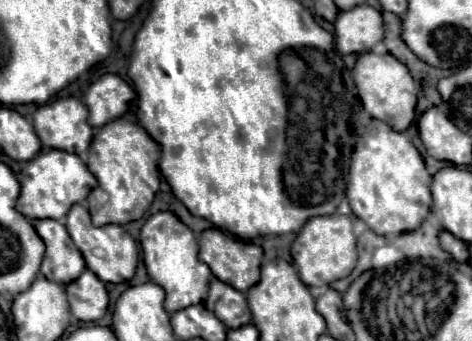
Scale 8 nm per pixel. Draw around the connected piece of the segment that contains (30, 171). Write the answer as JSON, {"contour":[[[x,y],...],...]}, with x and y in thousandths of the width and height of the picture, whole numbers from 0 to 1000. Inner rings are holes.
{"contour":[[[125,437],[87,443],[49,496],[36,613],[61,642],[129,642],[142,630],[150,601],[180,589],[189,560],[201,548],[206,548],[201,519],[193,519],[193,501],[159,449]]]}

